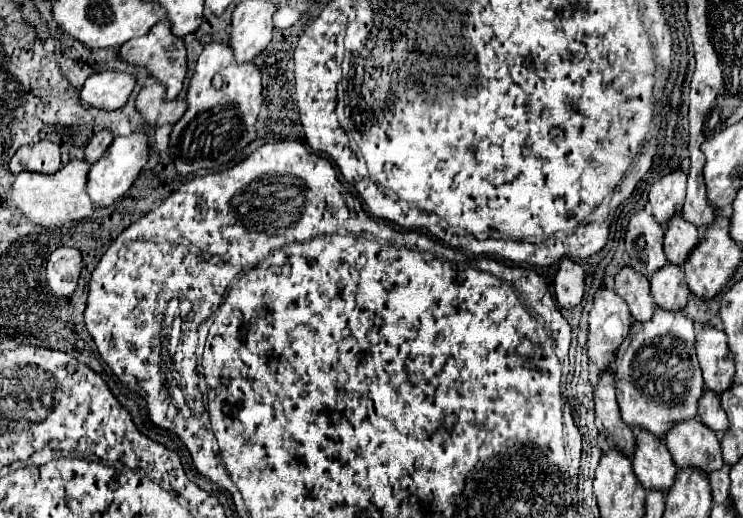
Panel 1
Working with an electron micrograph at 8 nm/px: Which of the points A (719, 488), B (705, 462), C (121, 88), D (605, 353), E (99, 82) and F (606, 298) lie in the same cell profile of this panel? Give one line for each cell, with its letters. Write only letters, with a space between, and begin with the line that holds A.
A
B
C E
D F

